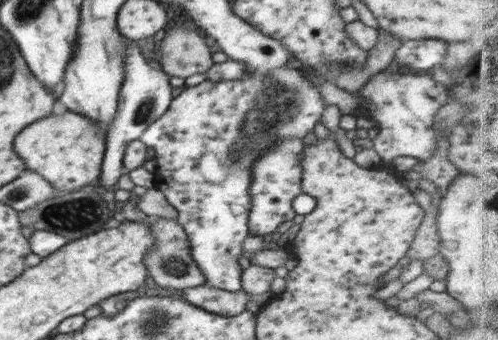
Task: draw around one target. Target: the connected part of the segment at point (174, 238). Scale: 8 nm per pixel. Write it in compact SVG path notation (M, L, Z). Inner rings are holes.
M147 217L145 223L151 225L153 236L153 249L145 254L144 264L149 270L154 287L173 289L175 292L183 292L189 288L206 284L205 276L201 274L199 267L190 254L190 242L183 230L175 220L161 219L161 217Z

